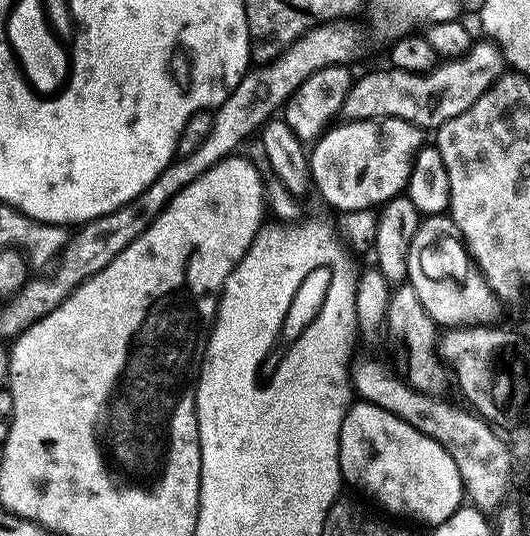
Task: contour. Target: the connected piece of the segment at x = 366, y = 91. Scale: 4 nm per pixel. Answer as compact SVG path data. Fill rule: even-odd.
M490 38L476 39L463 56L447 58L436 63L433 70L413 74L405 70L388 67L387 72L371 72L354 81L343 103L341 113L344 121L378 120L385 116L396 116L413 122L424 130L438 130L449 118L465 114L485 90L503 75L505 61L503 52Z

